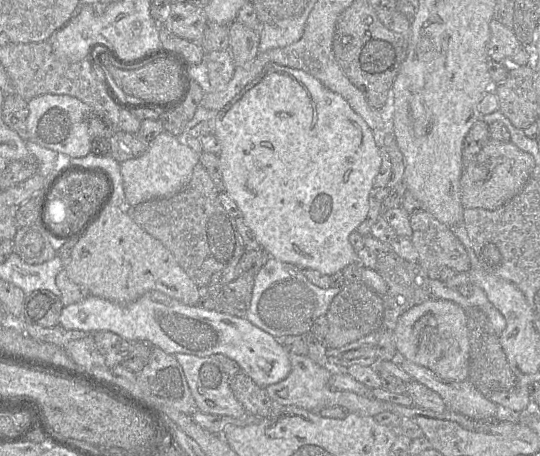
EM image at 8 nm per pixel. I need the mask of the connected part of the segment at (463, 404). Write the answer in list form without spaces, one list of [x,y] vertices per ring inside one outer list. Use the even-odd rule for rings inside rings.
[[[398,358],[398,363],[413,380],[439,394],[448,410],[475,420],[519,422],[518,412],[497,405],[477,390],[468,379],[460,382],[448,381],[431,369],[406,359]]]

